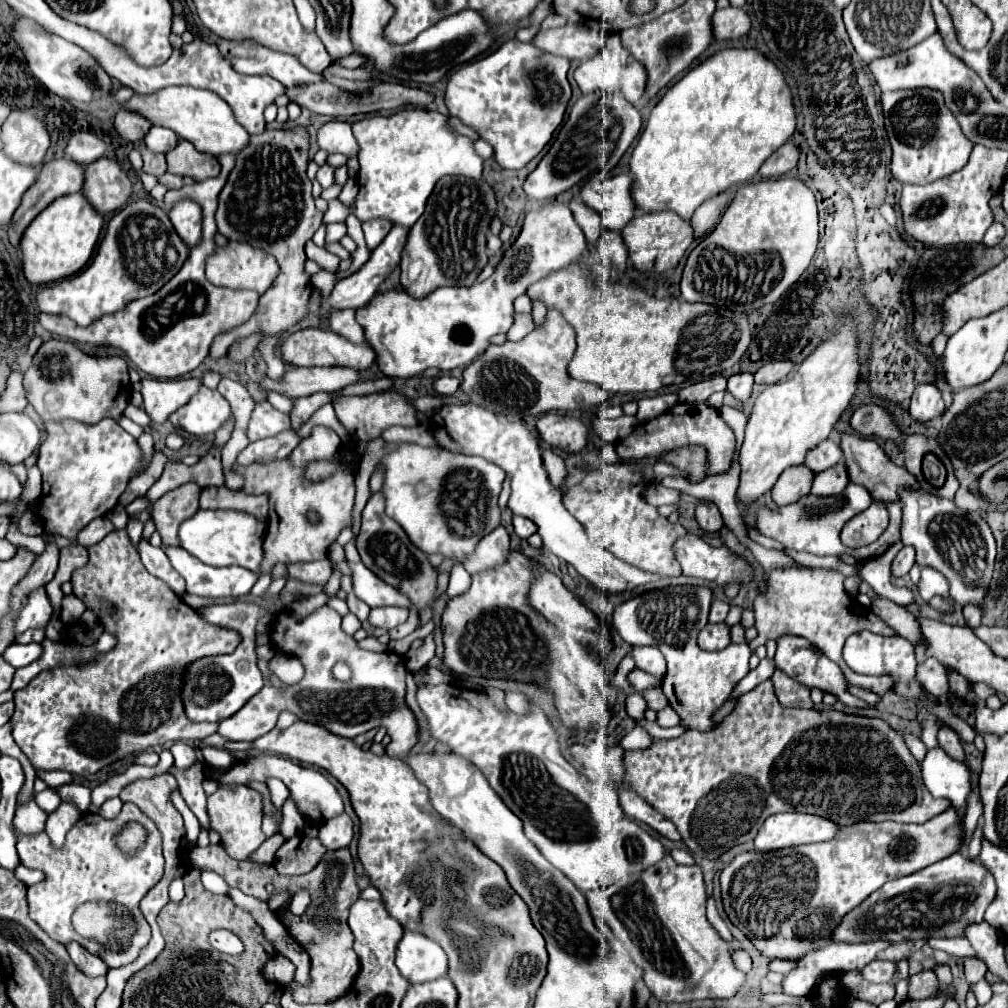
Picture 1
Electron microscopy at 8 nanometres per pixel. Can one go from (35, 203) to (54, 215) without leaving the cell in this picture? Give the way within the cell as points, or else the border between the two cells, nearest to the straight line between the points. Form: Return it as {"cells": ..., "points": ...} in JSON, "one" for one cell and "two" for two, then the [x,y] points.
{"cells":"two","points":[[18,251],[20,249],[19,241],[23,232],[41,212],[45,211],[45,208],[49,207],[49,204],[52,204],[57,198],[81,191]]}

